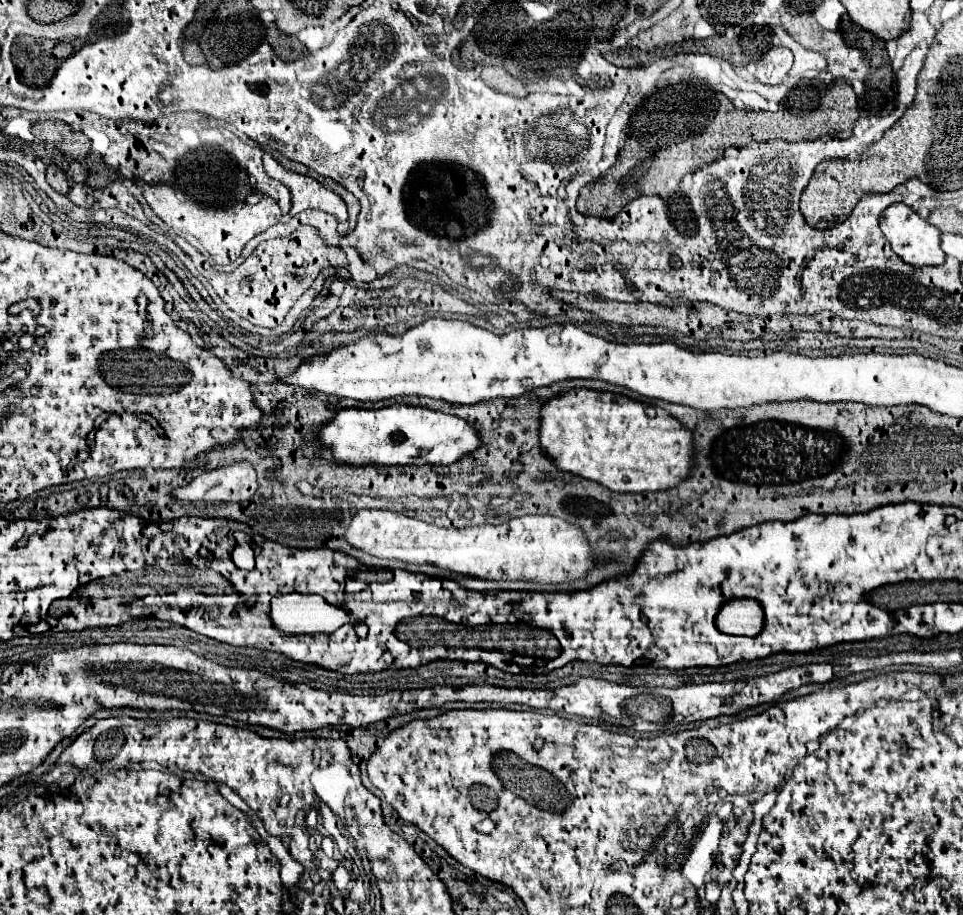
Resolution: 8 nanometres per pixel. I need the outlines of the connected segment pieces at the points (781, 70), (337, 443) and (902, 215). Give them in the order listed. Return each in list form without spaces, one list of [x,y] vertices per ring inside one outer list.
[[[773,47],[759,59],[755,79],[765,85],[781,85],[791,67],[793,67],[793,53],[785,47]]]
[[[395,403],[383,409],[343,409],[323,425],[319,439],[327,451],[349,465],[451,465],[483,447],[479,431],[461,417],[427,407]]]
[[[895,203],[891,207],[887,207],[881,215],[881,231],[885,235],[885,239],[889,241],[891,249],[909,265],[913,267],[923,267],[923,265],[943,265],[945,263],[945,253],[941,251],[941,231],[931,225],[929,221],[921,219],[911,207],[903,205],[903,203]]]

